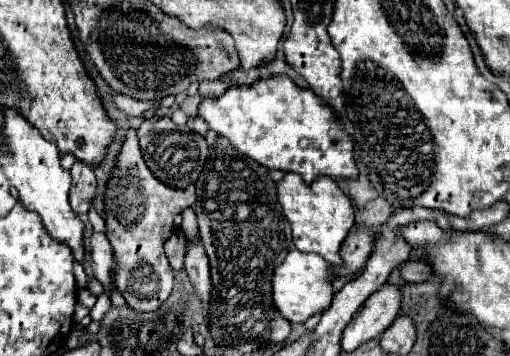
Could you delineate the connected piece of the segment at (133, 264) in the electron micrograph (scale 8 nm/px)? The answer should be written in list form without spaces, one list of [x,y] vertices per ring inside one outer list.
[[[129,128],[127,134],[125,134],[125,140],[121,144],[121,150],[115,158],[115,168],[111,170],[111,178],[107,182],[107,188],[105,188],[105,198],[103,198],[103,204],[105,204],[105,234],[111,242],[111,248],[113,248],[113,258],[115,258],[115,284],[119,288],[119,292],[127,292],[127,304],[137,310],[137,312],[153,312],[157,310],[171,294],[173,290],[173,270],[171,270],[171,264],[165,256],[165,242],[173,236],[173,220],[177,214],[181,214],[185,208],[193,206],[197,202],[197,188],[195,184],[189,184],[187,188],[179,190],[179,188],[171,188],[171,186],[165,186],[163,182],[159,182],[151,170],[147,168],[143,156],[141,156],[141,150],[139,150],[139,140],[135,136],[135,130]]]

